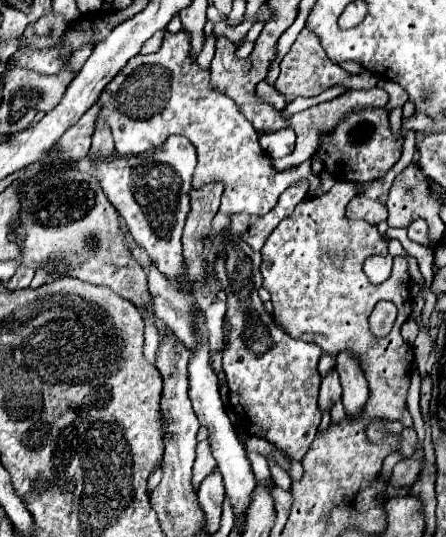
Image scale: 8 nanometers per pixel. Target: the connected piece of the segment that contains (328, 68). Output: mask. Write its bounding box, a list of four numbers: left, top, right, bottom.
[274,28,378,102]

